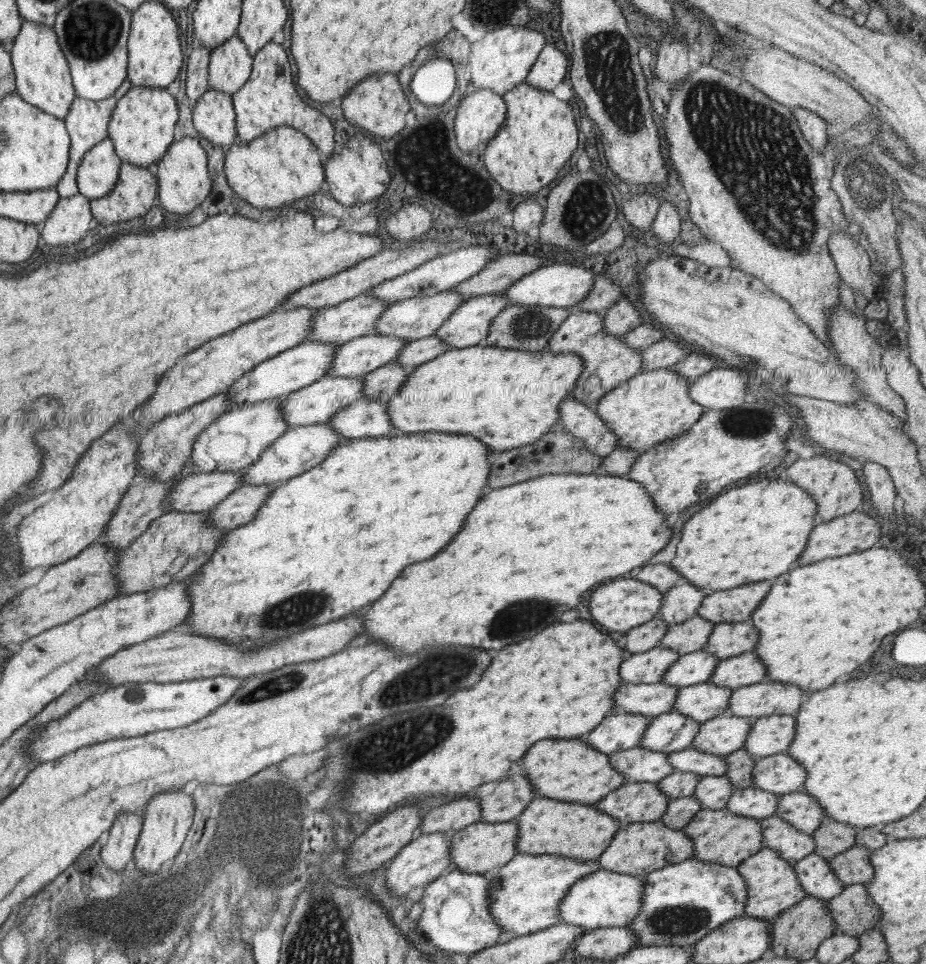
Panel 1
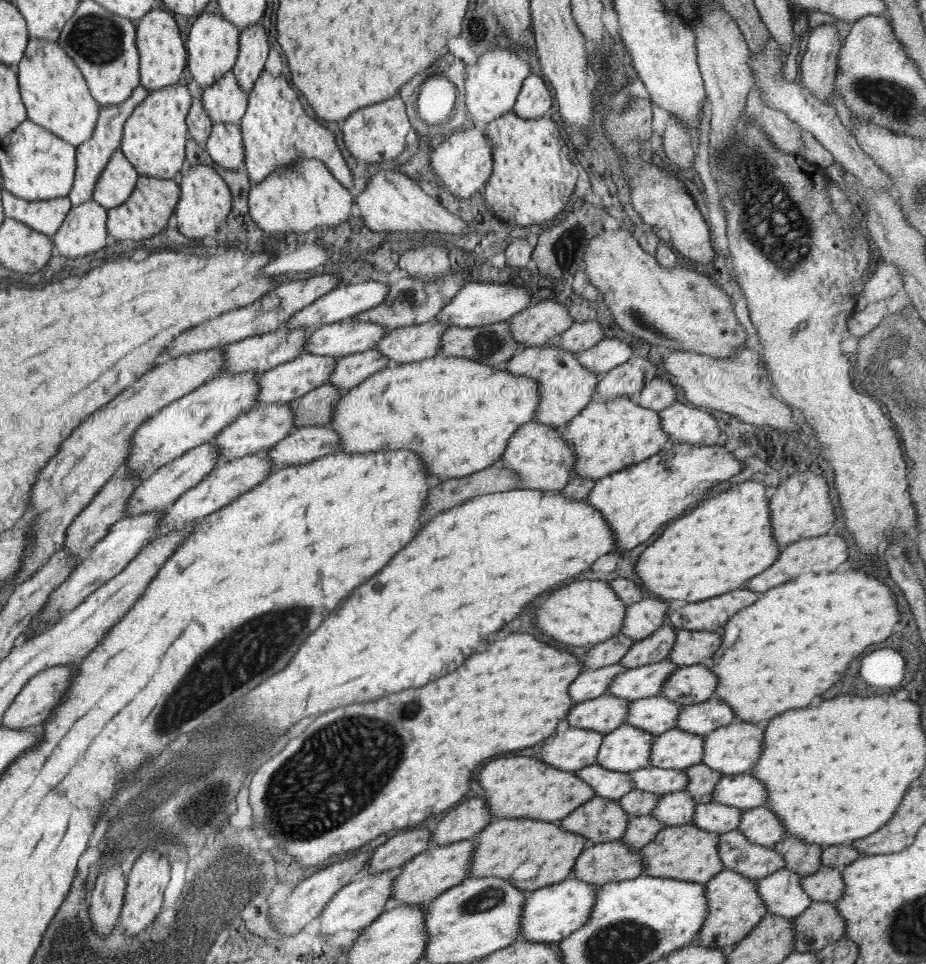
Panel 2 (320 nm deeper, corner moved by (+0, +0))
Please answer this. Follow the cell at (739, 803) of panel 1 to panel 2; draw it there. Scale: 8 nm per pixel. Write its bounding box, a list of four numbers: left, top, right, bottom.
[689,801,742,835]

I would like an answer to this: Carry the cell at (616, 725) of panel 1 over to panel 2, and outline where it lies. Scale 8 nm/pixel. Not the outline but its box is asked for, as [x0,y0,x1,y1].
[535,726,602,772]

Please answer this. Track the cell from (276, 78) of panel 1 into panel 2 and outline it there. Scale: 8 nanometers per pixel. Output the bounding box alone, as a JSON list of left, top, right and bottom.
[238,70,353,189]

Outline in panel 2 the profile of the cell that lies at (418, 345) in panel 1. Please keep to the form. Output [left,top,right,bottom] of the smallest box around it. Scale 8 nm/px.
[327,348,393,392]

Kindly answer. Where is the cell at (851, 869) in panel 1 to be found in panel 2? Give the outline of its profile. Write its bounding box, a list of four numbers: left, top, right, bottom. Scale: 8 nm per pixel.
[800,866,842,902]

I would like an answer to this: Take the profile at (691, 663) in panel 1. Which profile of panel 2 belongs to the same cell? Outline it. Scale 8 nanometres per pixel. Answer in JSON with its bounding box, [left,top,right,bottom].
[604,659,679,701]

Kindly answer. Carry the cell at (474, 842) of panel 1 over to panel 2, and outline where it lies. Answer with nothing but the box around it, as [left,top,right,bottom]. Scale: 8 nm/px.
[390,838,474,908]

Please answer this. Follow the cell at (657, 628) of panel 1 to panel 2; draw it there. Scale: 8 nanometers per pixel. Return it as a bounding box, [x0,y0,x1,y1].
[580,633,633,670]

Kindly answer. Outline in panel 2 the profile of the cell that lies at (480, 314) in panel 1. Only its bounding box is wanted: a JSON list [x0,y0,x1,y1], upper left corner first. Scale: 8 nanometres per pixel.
[373,319,446,364]

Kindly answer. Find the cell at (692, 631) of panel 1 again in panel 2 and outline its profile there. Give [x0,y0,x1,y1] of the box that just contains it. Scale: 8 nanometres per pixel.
[618,626,674,669]

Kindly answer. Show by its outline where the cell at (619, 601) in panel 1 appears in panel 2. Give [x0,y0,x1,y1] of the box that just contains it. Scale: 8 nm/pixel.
[533,580,625,648]

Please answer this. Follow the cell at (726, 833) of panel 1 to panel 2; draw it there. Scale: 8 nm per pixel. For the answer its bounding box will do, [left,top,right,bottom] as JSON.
[637,823,723,884]

